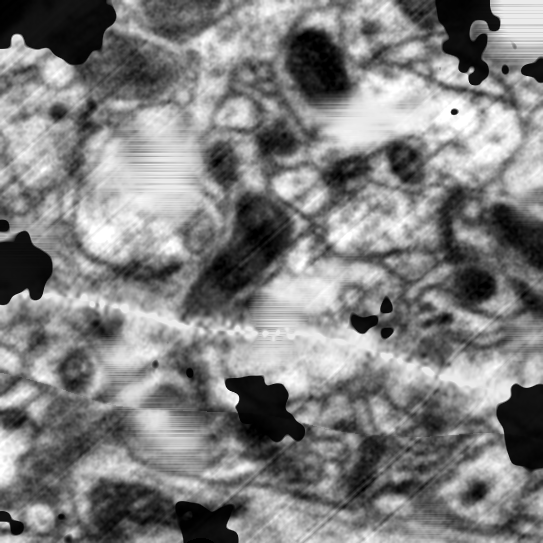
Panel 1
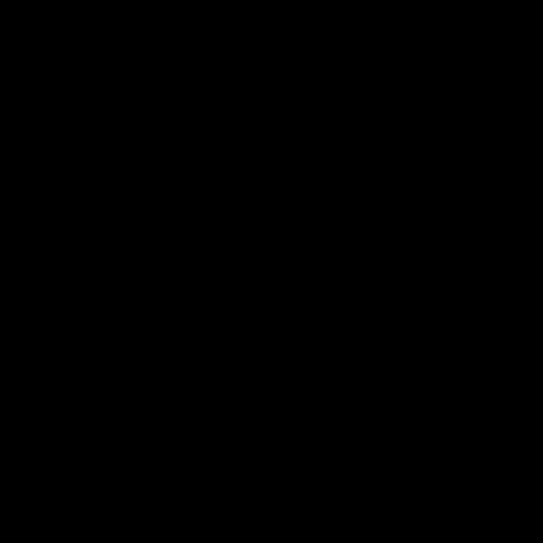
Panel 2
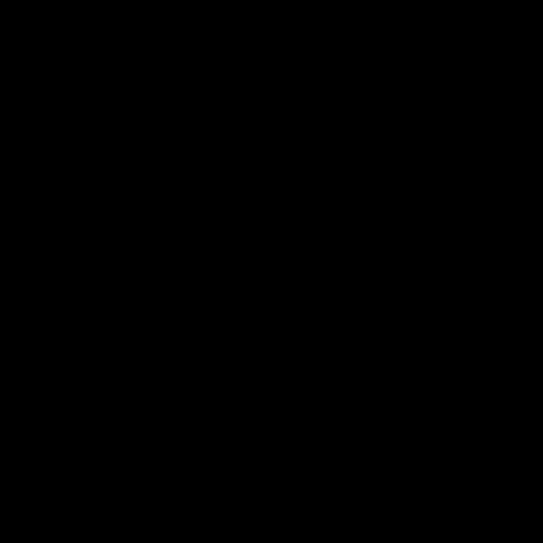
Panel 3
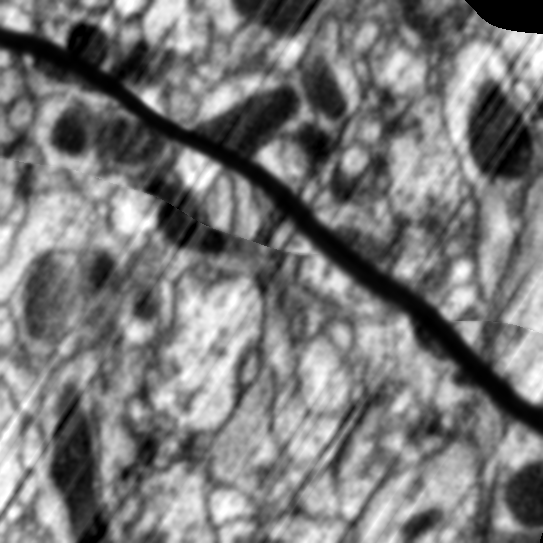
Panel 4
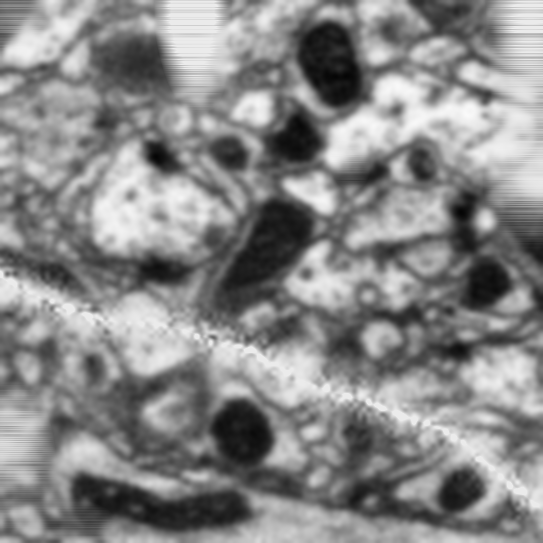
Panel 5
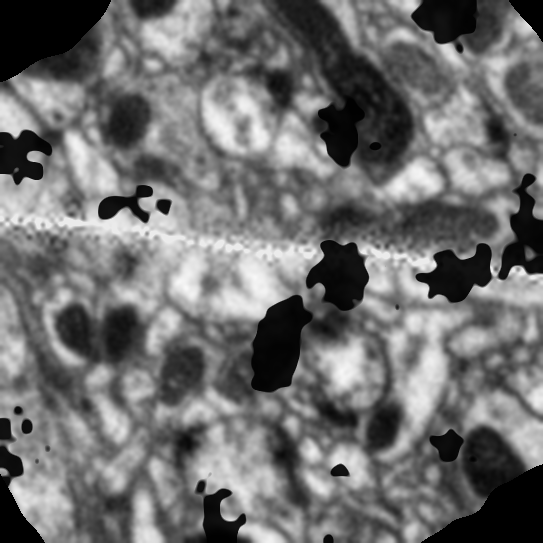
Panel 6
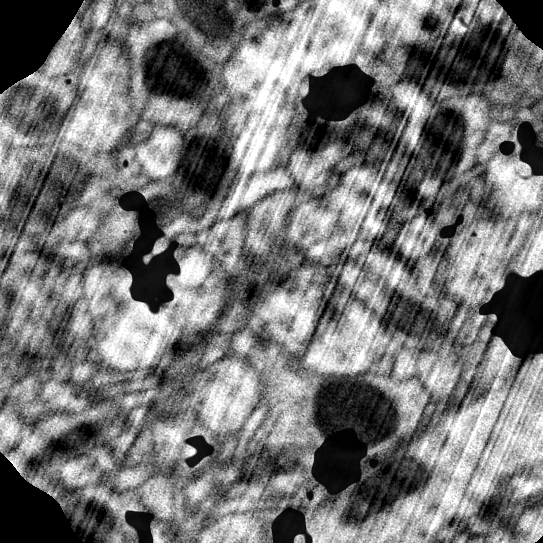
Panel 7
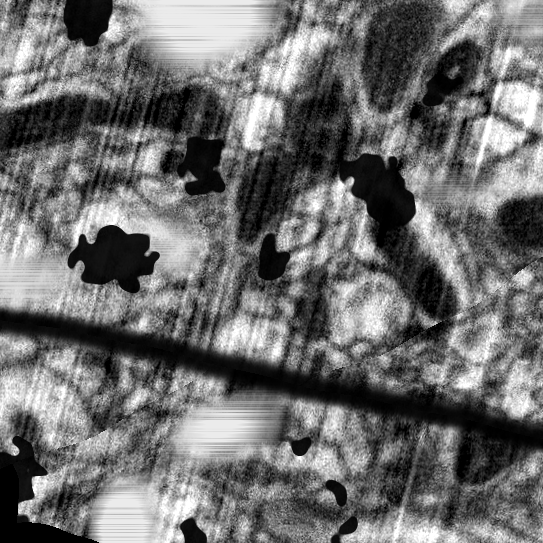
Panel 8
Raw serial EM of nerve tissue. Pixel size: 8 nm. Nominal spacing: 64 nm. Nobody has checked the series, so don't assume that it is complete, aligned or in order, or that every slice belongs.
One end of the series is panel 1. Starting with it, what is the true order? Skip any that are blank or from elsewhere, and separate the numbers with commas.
1, 5, 7, 4, 8, 6

